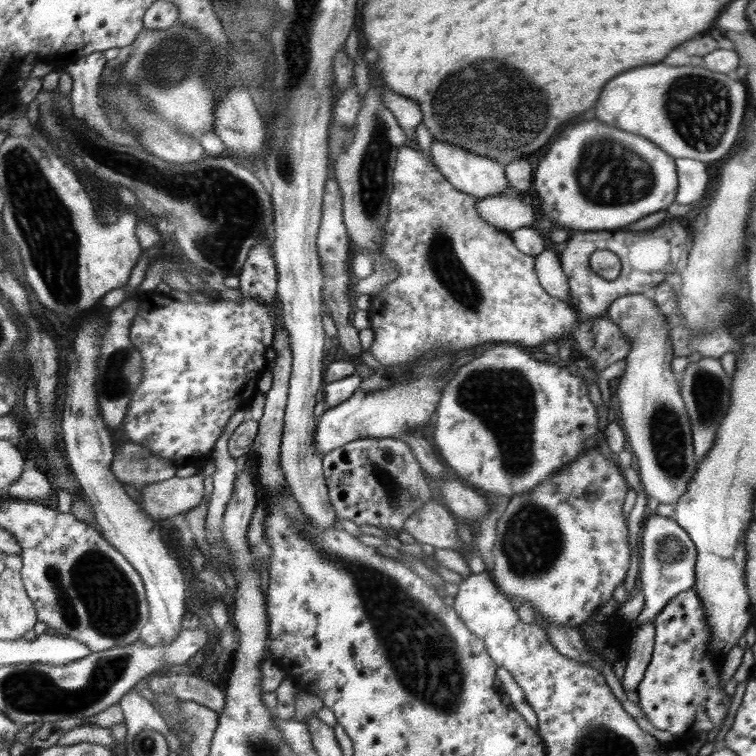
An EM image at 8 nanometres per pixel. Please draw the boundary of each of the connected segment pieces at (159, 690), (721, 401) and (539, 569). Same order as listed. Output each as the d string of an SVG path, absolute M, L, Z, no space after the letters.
M174 674L169 676L150 676L148 686L157 696L171 694L178 699L191 701L209 707L220 716L225 708L225 691L201 676Z
M703 357L698 362L688 364L682 375L679 376L679 390L684 398L690 420L696 461L702 460L708 454L708 450L716 438L718 426L722 422L724 410L728 410L728 406L730 406L732 378L722 369L720 364L718 359Z
M596 445L580 453L534 489L516 494L496 522L492 580L498 590L516 604L530 604L542 620L554 626L579 629L580 624L593 619L599 609L612 599L616 586L624 584L628 574L630 546L627 540L628 526L622 513L628 490L622 468L616 461L600 453Z

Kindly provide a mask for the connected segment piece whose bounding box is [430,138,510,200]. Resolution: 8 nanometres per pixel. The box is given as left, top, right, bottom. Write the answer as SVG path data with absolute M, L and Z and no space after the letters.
M432 139L432 151L430 153L433 163L454 188L470 195L474 195L477 200L510 191L509 183L505 176L505 166L502 163L478 153L472 153L460 145L446 143L440 139Z

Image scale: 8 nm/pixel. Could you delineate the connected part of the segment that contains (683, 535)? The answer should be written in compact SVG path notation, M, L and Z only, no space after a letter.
M659 514L645 517L640 531L640 562L642 571L641 591L644 593L644 605L638 618L639 624L646 623L668 604L678 593L692 589L696 582L695 564L697 550L689 534L673 519Z

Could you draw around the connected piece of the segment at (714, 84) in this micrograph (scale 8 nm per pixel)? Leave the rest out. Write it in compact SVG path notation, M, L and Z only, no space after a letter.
M656 64L656 66L634 68L634 70L628 70L612 78L604 86L594 110L600 122L608 126L616 126L624 132L638 134L650 140L658 148L662 148L672 158L693 158L700 162L714 162L722 158L724 154L728 154L738 138L738 130L744 120L744 110L747 104L746 88L744 80L706 70L706 68Z

